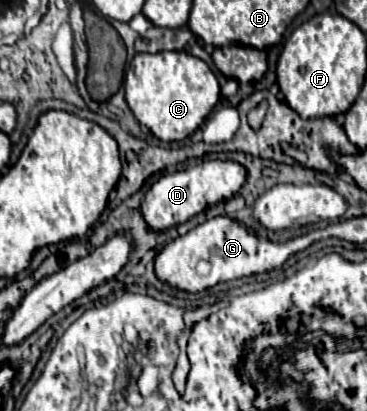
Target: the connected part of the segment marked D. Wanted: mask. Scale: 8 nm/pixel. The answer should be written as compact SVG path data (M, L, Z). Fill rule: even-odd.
M203 160L194 168L187 167L180 172L166 174L146 192L142 202L142 218L146 218L146 226L150 226L150 230L168 230L170 226L178 226L206 208L230 200L240 192L246 176L246 168L232 160Z

